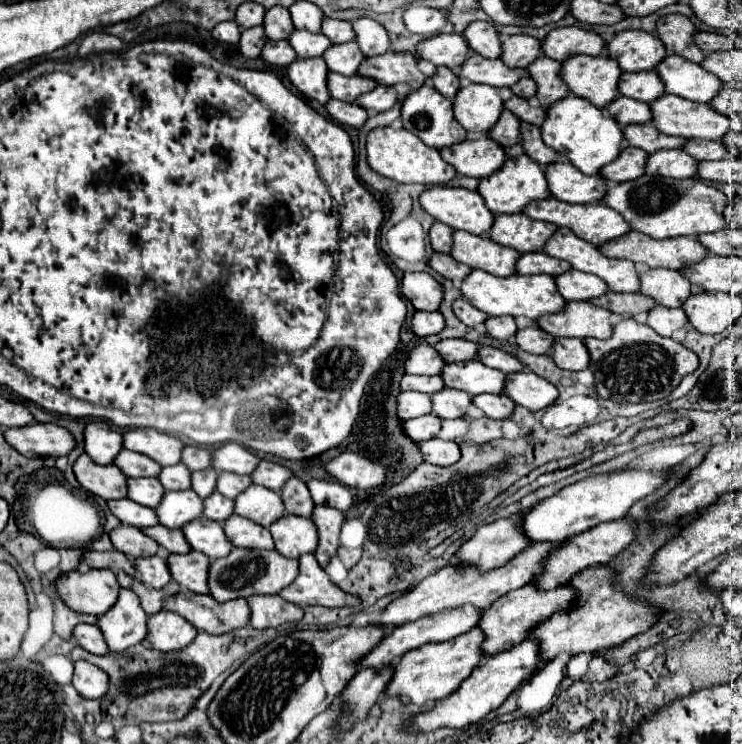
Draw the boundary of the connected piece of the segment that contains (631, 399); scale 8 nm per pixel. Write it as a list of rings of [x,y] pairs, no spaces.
[[[621,319],[613,327],[613,335],[605,341],[589,337],[583,339],[583,343],[591,355],[589,369],[595,375],[597,397],[617,403],[651,403],[665,399],[671,395],[673,381],[681,381],[699,367],[699,359],[693,351],[633,319]]]

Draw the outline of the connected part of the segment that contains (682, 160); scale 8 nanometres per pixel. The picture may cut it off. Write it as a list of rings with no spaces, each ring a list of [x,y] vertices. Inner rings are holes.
[[[669,149],[669,151],[657,151],[647,157],[645,173],[647,175],[661,175],[671,179],[687,179],[695,177],[697,161],[681,149]]]

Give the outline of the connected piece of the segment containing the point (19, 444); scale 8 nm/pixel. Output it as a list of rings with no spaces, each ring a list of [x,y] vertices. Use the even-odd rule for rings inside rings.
[[[33,423],[15,429],[3,429],[5,441],[25,457],[61,457],[75,447],[71,433],[55,423]]]

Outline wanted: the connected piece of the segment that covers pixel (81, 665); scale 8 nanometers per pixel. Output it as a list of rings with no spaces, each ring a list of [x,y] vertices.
[[[77,661],[75,663],[75,673],[73,673],[73,687],[87,699],[101,699],[107,691],[109,679],[105,677],[105,671],[99,667],[93,667],[87,661]]]

